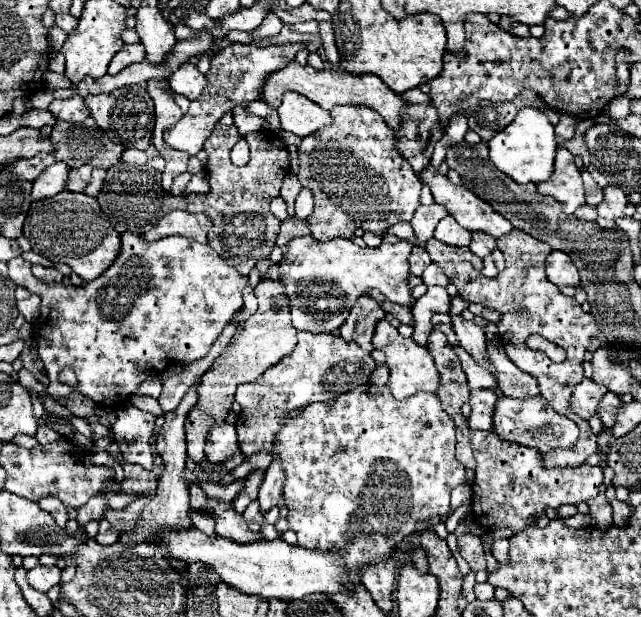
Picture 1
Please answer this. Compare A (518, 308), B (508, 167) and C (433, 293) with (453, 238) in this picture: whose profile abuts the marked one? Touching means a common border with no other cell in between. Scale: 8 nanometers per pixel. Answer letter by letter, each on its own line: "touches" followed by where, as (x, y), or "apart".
A: touches (447, 244)
B: apart
C: apart

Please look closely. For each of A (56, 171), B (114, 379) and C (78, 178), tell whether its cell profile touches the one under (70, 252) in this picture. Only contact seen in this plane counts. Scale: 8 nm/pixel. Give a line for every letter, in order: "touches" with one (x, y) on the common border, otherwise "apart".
A: touches (50, 197)
B: touches (111, 264)
C: touches (74, 192)

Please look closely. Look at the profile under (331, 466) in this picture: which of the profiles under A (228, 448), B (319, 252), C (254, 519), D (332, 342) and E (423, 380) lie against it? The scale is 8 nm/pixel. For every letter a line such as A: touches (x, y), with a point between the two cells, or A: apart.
A: apart
B: apart
C: apart
D: touches (277, 433)
E: touches (407, 396)

